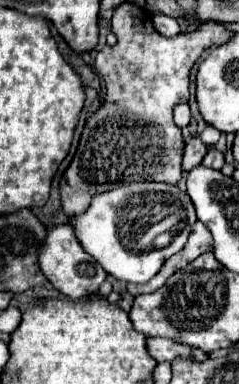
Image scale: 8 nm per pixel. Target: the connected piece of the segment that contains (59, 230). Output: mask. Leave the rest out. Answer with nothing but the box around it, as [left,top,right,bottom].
[39,225,107,299]

